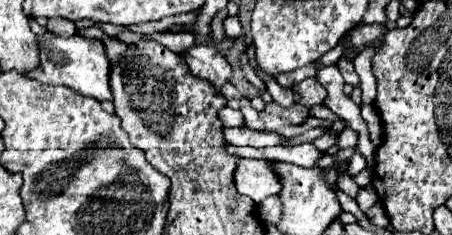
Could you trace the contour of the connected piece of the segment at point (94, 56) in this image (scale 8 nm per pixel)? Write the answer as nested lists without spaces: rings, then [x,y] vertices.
[[[46,34],[38,38],[40,48],[40,68],[34,68],[32,72],[26,72],[24,76],[34,78],[44,84],[62,84],[70,86],[76,92],[84,96],[92,96],[96,100],[112,100],[110,92],[110,62],[104,52],[104,44],[100,40],[84,38],[80,34],[72,38],[58,38],[52,34]]]

